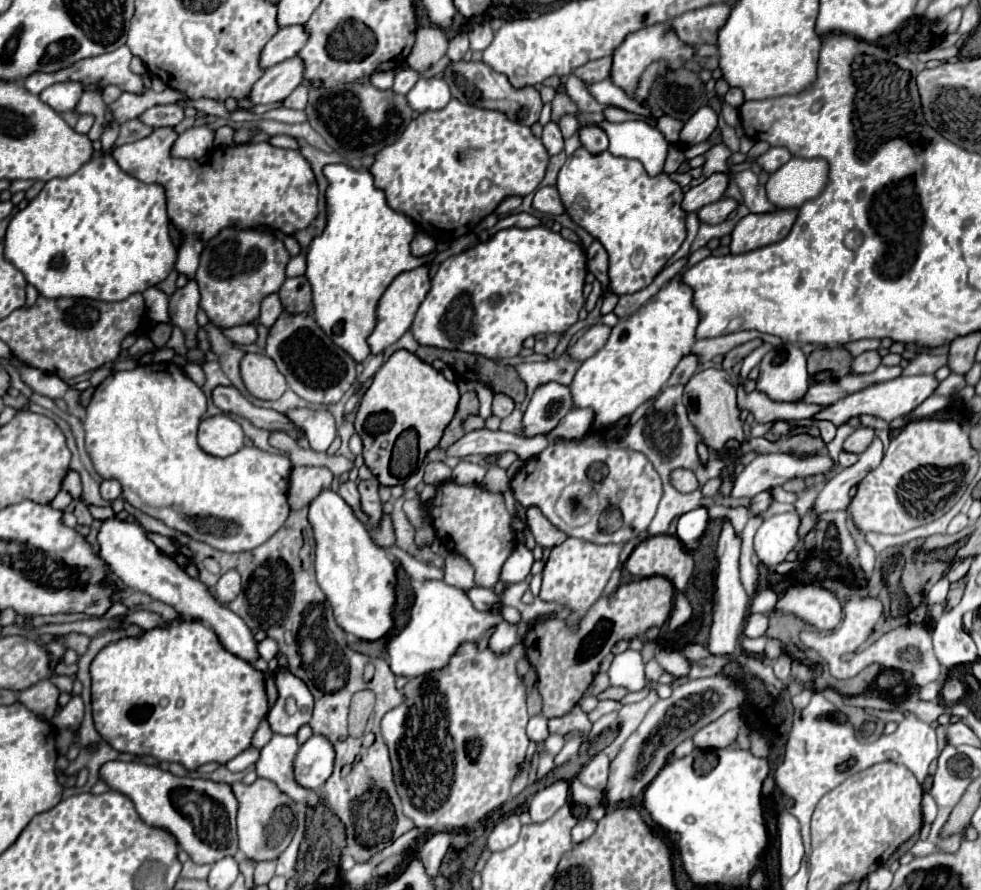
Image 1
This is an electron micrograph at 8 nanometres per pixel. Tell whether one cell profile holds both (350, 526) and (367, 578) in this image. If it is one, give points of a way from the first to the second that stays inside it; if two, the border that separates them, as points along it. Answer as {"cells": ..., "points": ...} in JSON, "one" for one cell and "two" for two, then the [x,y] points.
{"cells":"one","points":[[364,552]]}

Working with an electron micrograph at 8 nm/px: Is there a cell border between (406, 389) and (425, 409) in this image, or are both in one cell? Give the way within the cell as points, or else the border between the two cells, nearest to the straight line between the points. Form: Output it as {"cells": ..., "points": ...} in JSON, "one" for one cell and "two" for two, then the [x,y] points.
{"cells":"one","points":[[412,402]]}

